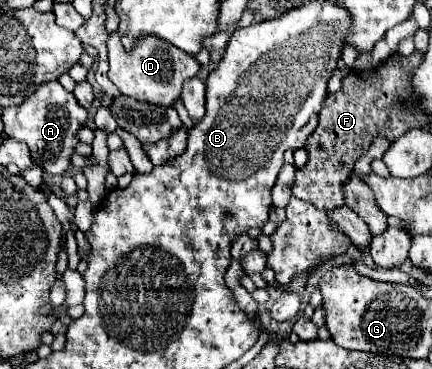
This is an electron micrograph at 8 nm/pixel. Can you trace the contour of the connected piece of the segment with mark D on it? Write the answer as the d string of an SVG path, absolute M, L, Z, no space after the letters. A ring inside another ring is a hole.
M111 32L107 38L107 48L109 48L109 78L111 82L119 88L121 94L131 96L141 102L151 102L157 106L171 106L175 98L179 98L183 82L197 76L199 72L199 62L195 56L179 50L177 46L171 46L169 42L163 42L161 38L141 38L135 42L131 52L127 52L121 44L121 38L117 32Z

